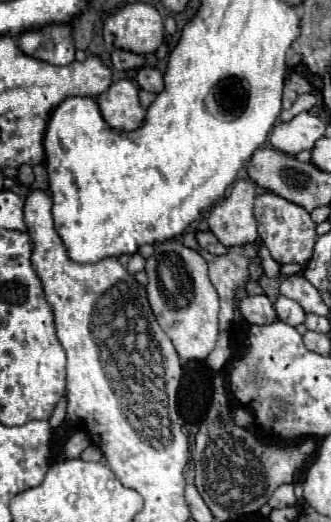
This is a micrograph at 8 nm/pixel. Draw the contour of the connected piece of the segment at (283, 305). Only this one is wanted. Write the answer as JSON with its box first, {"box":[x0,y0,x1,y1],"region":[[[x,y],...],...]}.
{"box":[274,296,306,326],"region":[[[278,296],[274,308],[276,308],[278,318],[284,320],[286,324],[290,324],[290,326],[298,326],[298,324],[304,322],[304,316],[306,316],[306,314],[304,314],[302,306],[300,306],[298,302],[286,298],[286,296]]]}

